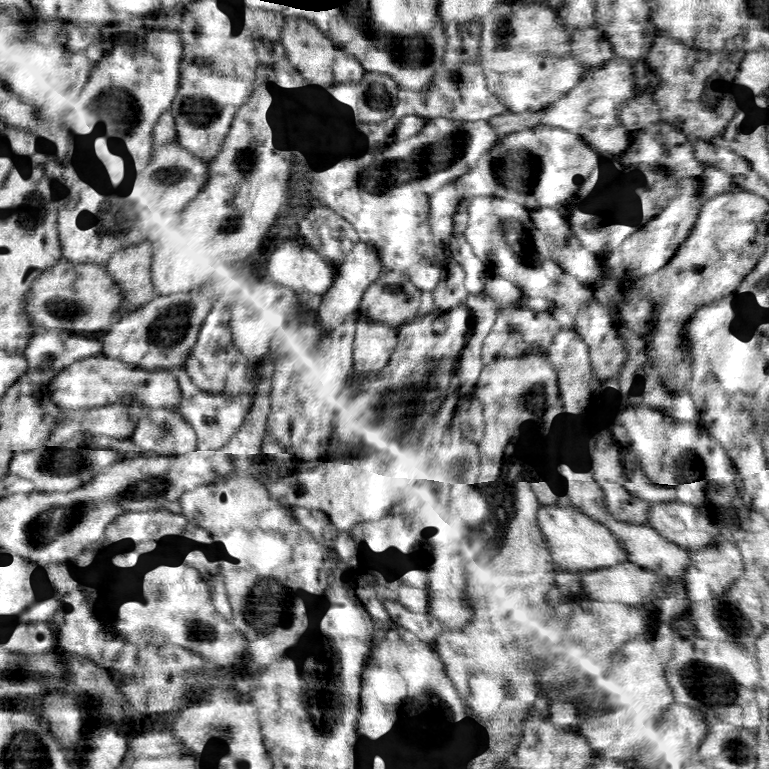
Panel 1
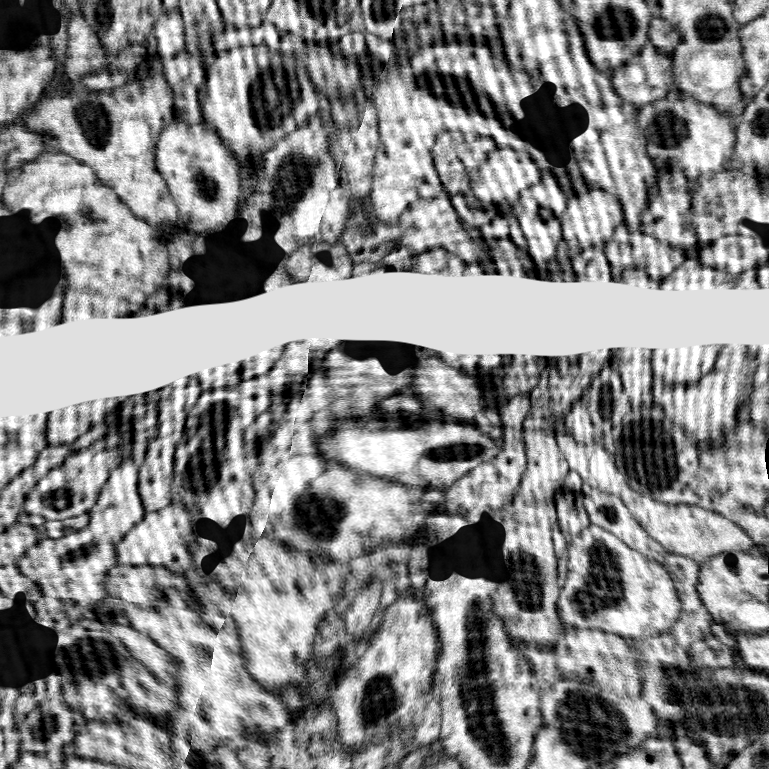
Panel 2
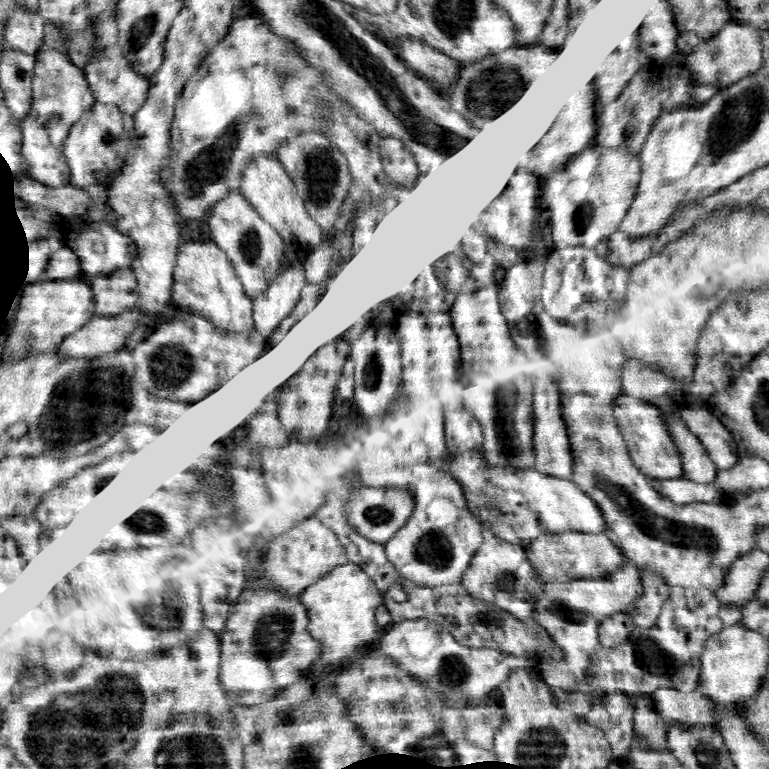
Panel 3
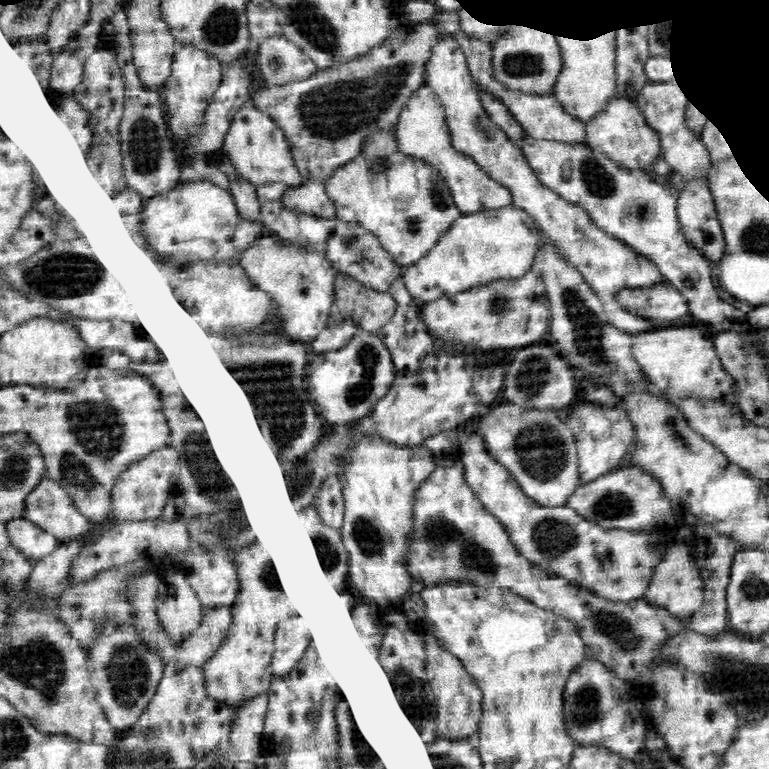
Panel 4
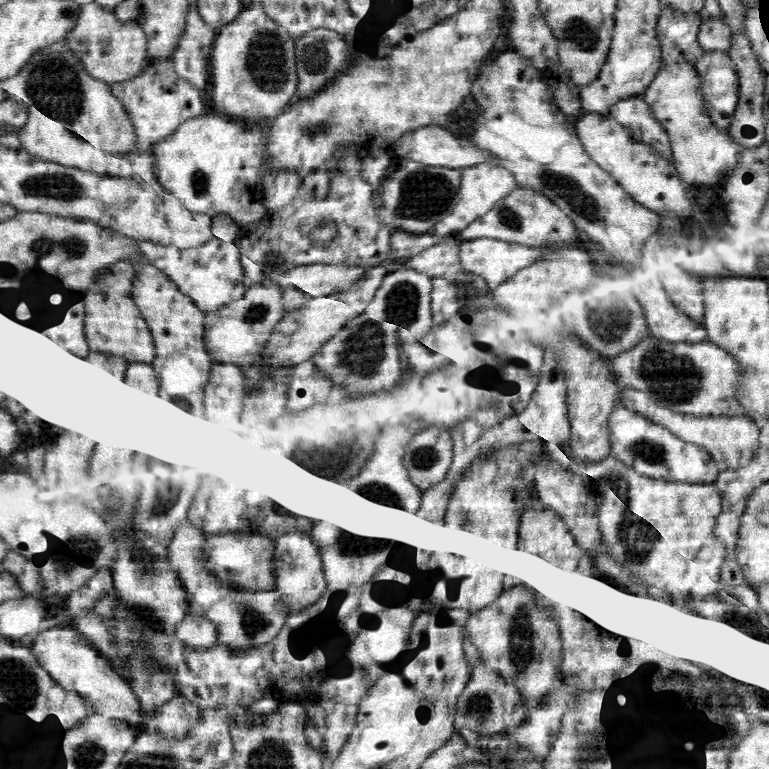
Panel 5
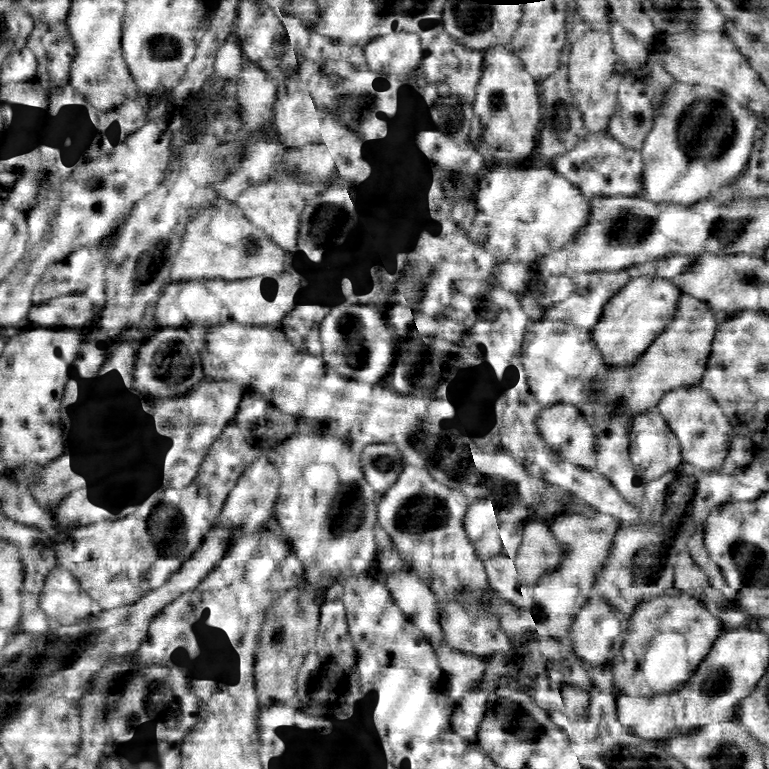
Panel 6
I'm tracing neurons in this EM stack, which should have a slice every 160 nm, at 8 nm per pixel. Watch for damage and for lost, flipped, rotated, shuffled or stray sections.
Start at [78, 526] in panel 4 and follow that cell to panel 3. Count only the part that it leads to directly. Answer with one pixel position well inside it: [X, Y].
[652, 453]

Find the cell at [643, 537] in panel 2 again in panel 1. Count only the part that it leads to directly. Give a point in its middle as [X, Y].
[158, 525]

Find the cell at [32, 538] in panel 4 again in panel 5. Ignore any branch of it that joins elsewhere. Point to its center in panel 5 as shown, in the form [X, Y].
[145, 576]

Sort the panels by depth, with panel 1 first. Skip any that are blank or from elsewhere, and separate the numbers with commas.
1, 2, 3, 5, 6, 4

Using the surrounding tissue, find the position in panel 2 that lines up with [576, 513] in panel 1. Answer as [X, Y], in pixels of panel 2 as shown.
[128, 531]

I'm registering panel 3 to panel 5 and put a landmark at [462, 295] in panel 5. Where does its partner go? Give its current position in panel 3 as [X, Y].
[323, 365]

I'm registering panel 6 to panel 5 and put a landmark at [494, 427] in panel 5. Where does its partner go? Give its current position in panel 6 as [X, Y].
[316, 445]

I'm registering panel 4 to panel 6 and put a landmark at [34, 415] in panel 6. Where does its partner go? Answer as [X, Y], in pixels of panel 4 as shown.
[684, 417]

